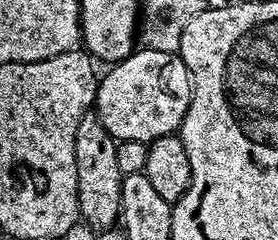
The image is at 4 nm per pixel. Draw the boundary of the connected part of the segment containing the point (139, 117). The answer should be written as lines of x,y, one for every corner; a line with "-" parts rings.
141,47
106,69
97,83
95,112
117,142
139,139
148,143
180,130
193,94
193,80
180,53

